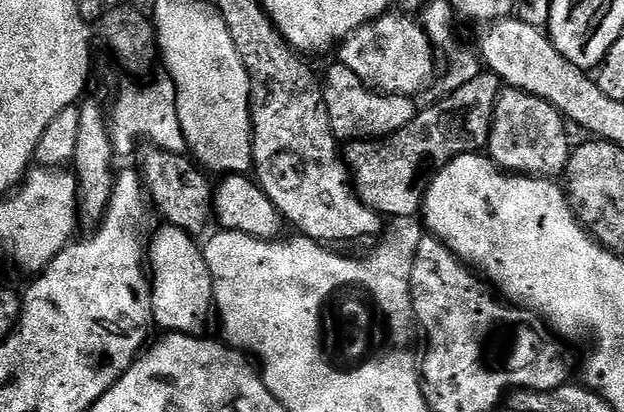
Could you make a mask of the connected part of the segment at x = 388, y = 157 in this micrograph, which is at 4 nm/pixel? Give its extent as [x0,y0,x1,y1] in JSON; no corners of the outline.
[345,70,501,218]

